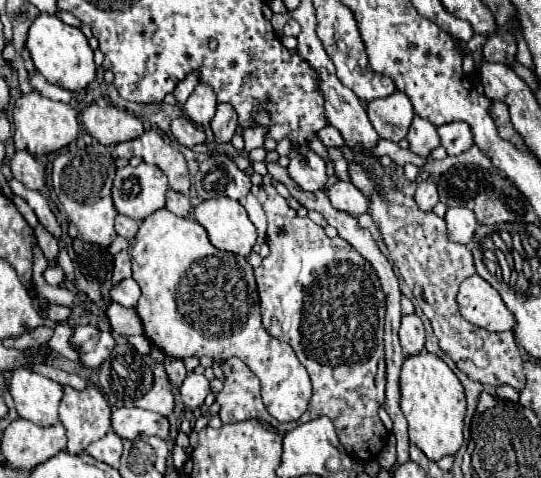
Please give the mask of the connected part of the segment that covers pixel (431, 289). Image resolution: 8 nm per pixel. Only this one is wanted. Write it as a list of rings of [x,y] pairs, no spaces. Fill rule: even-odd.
[[[357,159],[349,161],[351,183],[367,197],[369,213],[389,249],[393,267],[399,269],[403,281],[411,287],[417,305],[423,309],[425,317],[433,325],[433,333],[439,339],[439,347],[447,353],[453,363],[469,375],[489,387],[499,387],[503,383],[513,385],[517,391],[525,385],[523,359],[519,355],[513,331],[491,333],[477,325],[465,321],[457,307],[457,291],[463,279],[475,275],[473,257],[467,245],[459,245],[447,237],[445,219],[437,217],[433,211],[423,213],[415,205],[413,197],[403,195],[391,177],[375,177],[373,171]]]

